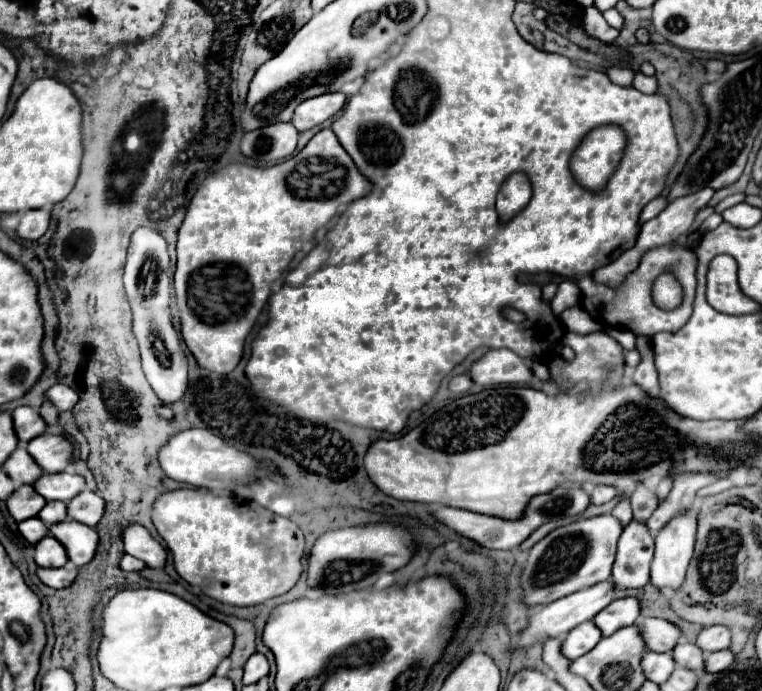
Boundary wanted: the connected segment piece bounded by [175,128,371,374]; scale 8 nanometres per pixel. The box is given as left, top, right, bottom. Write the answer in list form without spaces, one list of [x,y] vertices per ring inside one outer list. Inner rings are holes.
[[[331,128],[317,132],[299,154],[281,164],[259,168],[235,162],[219,170],[219,174],[203,178],[203,184],[199,184],[199,190],[195,190],[187,206],[183,226],[179,228],[175,270],[175,302],[181,320],[181,336],[199,368],[215,374],[229,374],[239,364],[245,338],[267,304],[271,282],[283,274],[303,242],[311,240],[341,206],[365,196],[369,190],[371,184],[359,174]],[[223,290],[233,294],[233,302],[221,296],[225,294]]]

